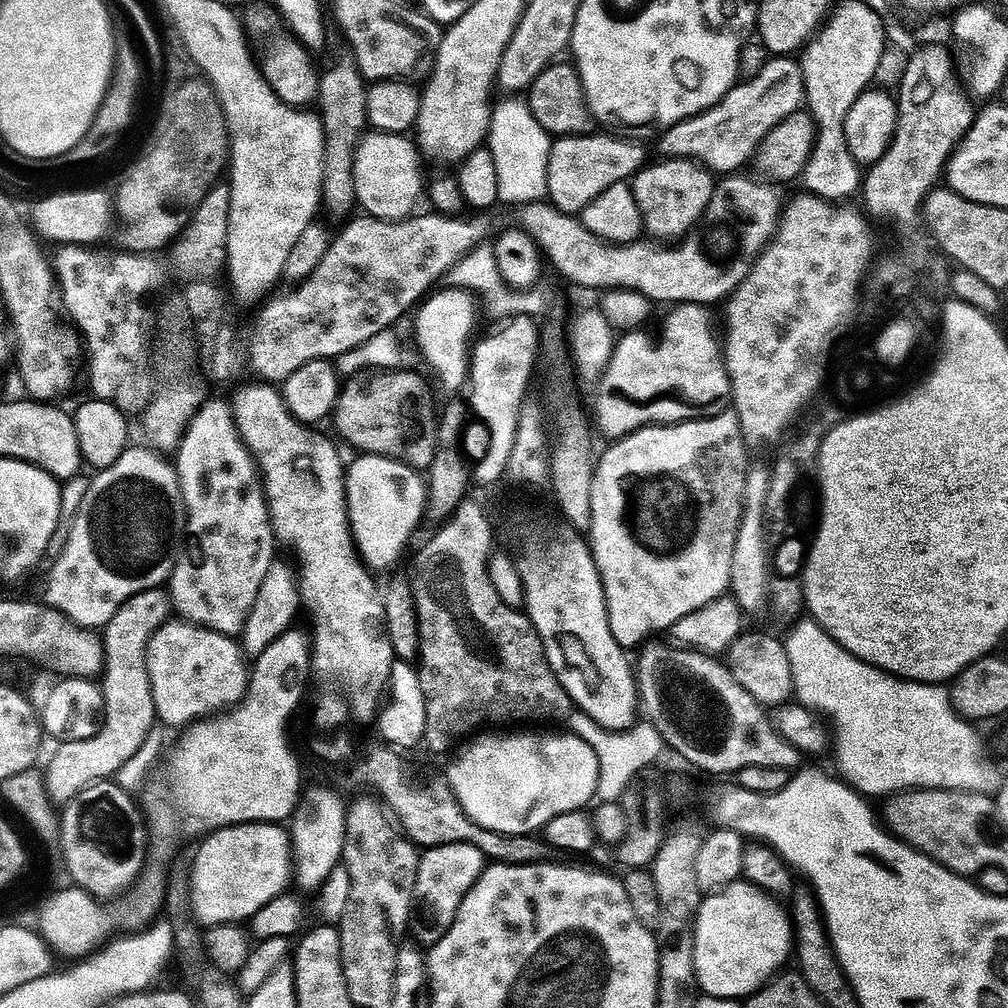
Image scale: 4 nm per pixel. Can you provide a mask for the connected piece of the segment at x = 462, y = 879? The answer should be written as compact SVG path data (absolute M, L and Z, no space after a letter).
M466 844L442 845L437 847L440 850L440 856L436 856L436 864L444 868L439 876L432 876L432 880L424 880L424 868L418 866L416 875L416 894L415 899L424 907L424 912L428 915L428 928L420 928L416 936L421 940L419 943L424 946L437 944L444 936L442 930L436 927L440 924L449 924L454 926L454 918L458 918L458 910L462 910L462 902L466 902L466 894L478 882L478 878L484 873L486 859L482 850L476 846Z

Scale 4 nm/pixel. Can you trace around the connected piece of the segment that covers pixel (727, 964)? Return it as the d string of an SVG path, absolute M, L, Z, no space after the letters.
M737 882L731 884L729 888L722 888L718 892L714 892L703 897L700 913L696 916L696 931L694 933L694 966L696 967L696 983L699 991L705 997L712 997L720 1000L733 1000L737 1002L747 1001L749 996L753 996L759 988L764 987L773 976L777 975L785 967L784 964L789 959L790 961L794 956L794 927L790 919L789 913L784 912L784 908L779 899L773 898L760 888L747 882Z

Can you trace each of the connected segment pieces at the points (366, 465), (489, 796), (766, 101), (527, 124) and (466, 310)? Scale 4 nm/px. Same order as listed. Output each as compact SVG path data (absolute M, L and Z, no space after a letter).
M367 454L355 458L357 460L353 464L351 462L347 465L345 478L352 536L364 564L377 573L384 572L399 562L416 527L425 523L429 485L417 469L401 461Z
M540 730L521 732L521 736L477 735L446 773L453 794L469 818L486 830L508 836L532 836L558 818L558 814L587 809L587 804L597 799L599 784L598 756L582 738L571 734L543 736Z
M772 58L760 74L753 80L737 83L735 88L722 98L710 110L692 120L684 120L681 124L667 129L660 140L660 156L678 160L695 160L697 164L704 165L713 174L736 174L741 171L744 163L751 161L764 143L764 139L784 119L790 118L795 112L805 107L804 71L799 63L792 58Z
M506 98L493 107L486 147L498 170L498 201L501 205L539 204L548 194L548 163L553 137L534 118L532 107L524 98Z
M447 287L446 292L435 291L415 309L416 344L428 363L428 368L440 379L448 392L456 392L469 383L470 353L476 332L477 297L460 288Z

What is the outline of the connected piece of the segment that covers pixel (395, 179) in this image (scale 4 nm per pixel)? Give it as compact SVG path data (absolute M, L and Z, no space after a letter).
M369 131L361 140L356 157L354 158L354 190L356 191L356 203L367 215L379 220L407 220L417 211L416 203L426 192L426 179L424 180L424 168L420 165L422 153L415 139L404 134L392 132Z

